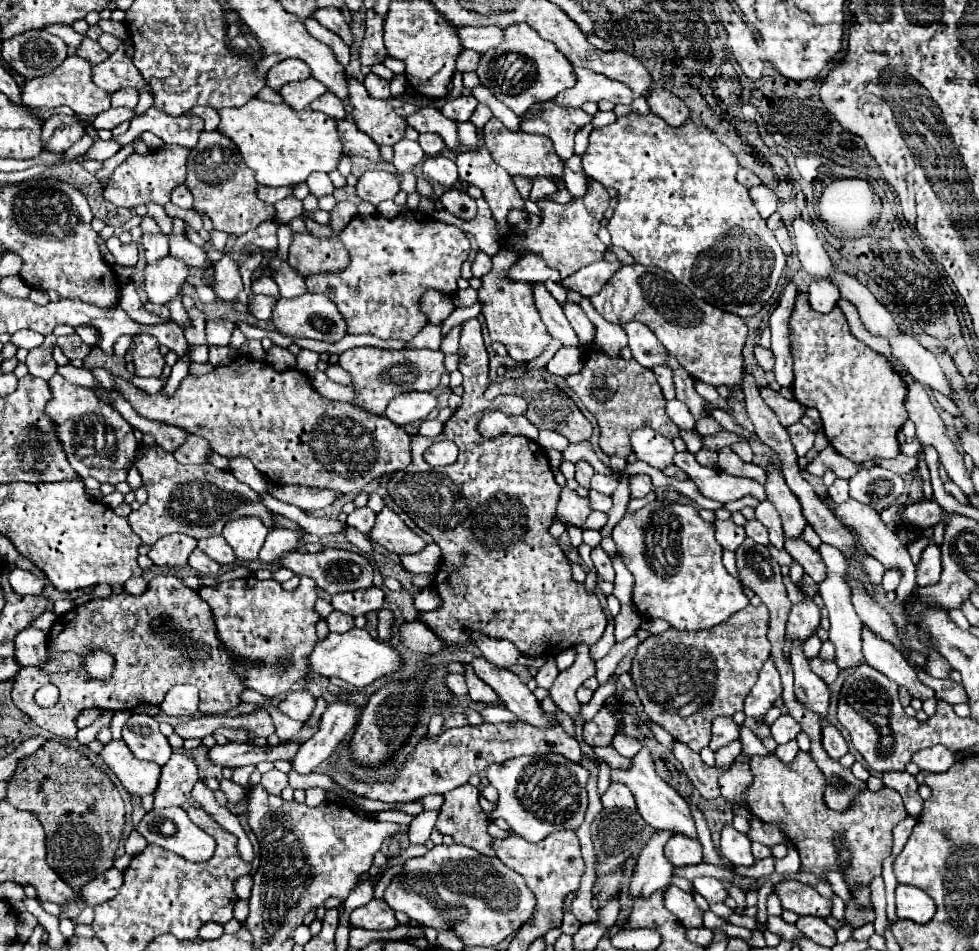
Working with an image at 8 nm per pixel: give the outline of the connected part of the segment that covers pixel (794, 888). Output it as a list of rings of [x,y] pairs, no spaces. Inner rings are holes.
[[[782,880],[776,884],[774,894],[780,898],[784,910],[792,910],[798,916],[830,916],[832,902],[822,898],[812,886],[798,880]]]

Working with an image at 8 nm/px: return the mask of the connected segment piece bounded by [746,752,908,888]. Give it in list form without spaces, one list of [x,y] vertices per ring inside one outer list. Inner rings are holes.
[[[798,752],[792,764],[782,764],[774,754],[752,756],[750,770],[754,780],[746,788],[746,802],[752,814],[762,822],[784,830],[786,838],[790,838],[800,854],[800,872],[810,872],[822,880],[826,880],[828,872],[840,872],[850,888],[868,886],[870,880],[882,872],[882,862],[890,856],[892,848],[892,828],[908,816],[898,792],[892,788],[882,788],[878,792],[866,788],[854,796],[848,810],[836,812],[824,802],[826,778],[808,752]],[[836,834],[842,836],[850,854],[846,866],[842,866],[840,850],[834,844]]]

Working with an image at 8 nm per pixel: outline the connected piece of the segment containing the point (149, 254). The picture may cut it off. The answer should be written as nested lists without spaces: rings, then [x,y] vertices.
[[[142,236],[142,246],[144,246],[144,256],[148,262],[156,262],[164,256],[168,256],[168,240],[166,236]]]

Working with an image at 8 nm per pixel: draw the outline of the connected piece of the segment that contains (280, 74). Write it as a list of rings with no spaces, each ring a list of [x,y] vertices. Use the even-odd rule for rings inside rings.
[[[288,58],[288,60],[282,60],[280,64],[276,64],[274,68],[270,68],[270,72],[266,76],[266,82],[268,82],[270,88],[280,90],[282,84],[286,84],[286,82],[306,80],[306,78],[310,78],[308,64],[298,60],[298,58]]]

